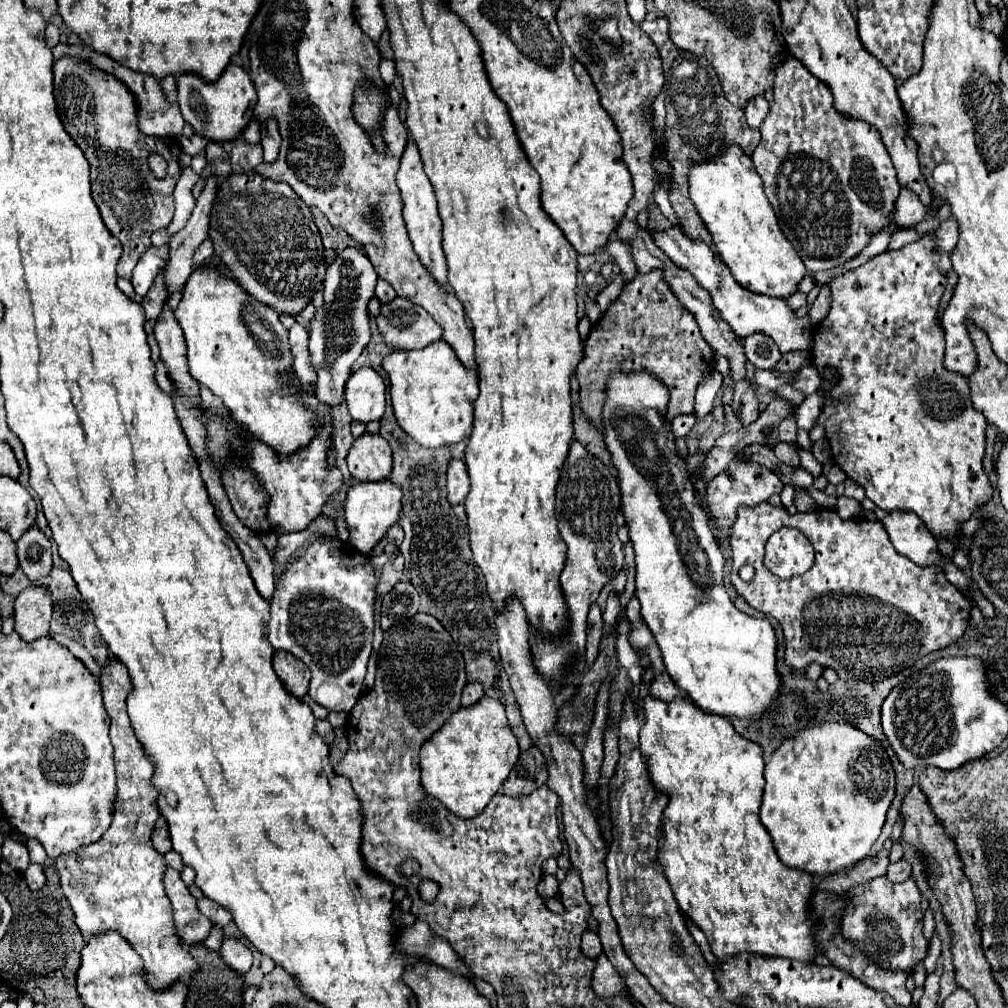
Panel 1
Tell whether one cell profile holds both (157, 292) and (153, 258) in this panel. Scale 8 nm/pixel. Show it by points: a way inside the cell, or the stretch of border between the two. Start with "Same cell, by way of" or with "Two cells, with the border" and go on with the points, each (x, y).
Two cells, with the border (144, 297), (166, 263)

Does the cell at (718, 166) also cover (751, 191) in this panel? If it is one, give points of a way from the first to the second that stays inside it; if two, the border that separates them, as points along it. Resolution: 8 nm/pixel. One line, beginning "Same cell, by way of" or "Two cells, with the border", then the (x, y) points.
Same cell, by way of (730, 188)

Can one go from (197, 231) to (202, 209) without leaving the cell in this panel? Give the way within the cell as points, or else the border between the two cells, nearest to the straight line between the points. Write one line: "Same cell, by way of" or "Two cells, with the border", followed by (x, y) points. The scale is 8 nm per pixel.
Same cell, by way of (202, 220)

